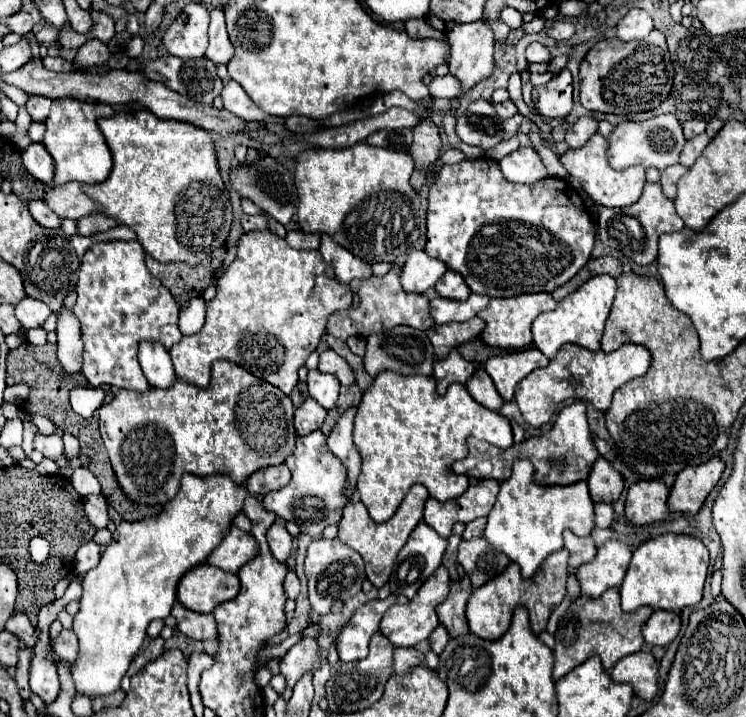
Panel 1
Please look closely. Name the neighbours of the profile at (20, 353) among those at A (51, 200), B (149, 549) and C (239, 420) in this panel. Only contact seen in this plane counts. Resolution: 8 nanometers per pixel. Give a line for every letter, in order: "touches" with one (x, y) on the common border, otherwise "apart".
A: apart
B: touches (133, 520)
C: touches (110, 464)

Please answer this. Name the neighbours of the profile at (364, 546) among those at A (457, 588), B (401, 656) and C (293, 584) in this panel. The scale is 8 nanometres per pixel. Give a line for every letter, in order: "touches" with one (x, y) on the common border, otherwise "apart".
A: apart
B: apart
C: apart

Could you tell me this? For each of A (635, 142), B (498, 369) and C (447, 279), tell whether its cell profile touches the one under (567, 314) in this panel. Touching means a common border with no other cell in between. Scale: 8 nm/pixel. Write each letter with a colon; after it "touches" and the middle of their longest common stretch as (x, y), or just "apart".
A: apart
B: touches (542, 352)
C: apart

